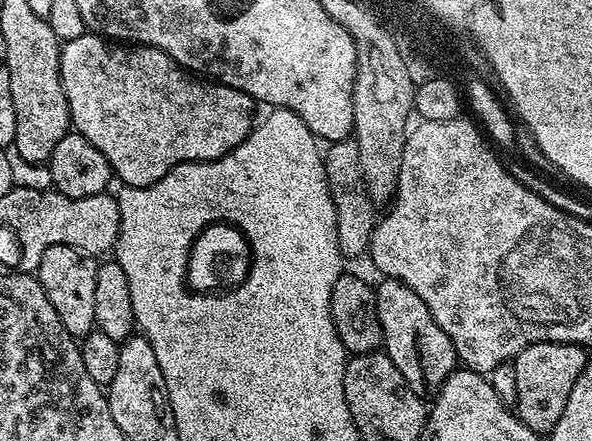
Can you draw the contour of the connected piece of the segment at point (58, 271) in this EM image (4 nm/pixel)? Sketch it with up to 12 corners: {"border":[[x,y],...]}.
{"border":[[71,246],[44,252],[44,296],[75,340],[96,320],[99,263]]}

